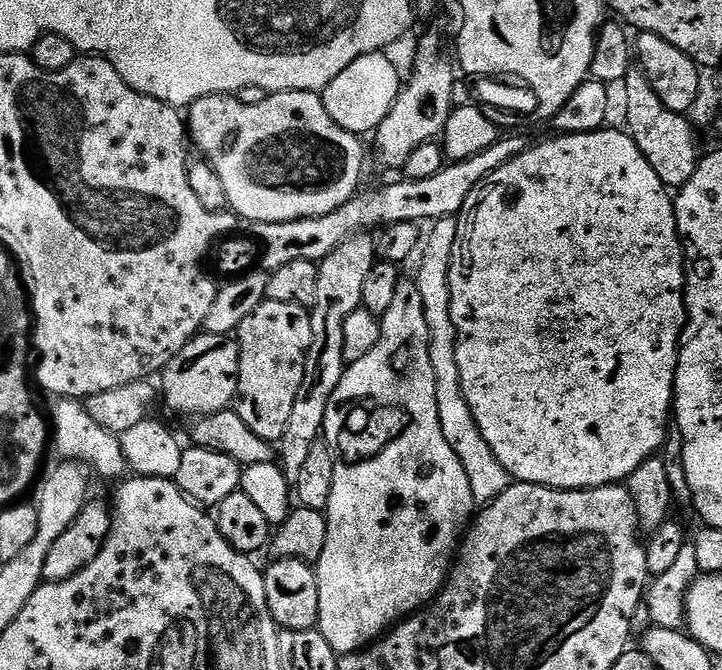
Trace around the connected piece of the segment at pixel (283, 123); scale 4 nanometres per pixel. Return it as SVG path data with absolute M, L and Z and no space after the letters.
M274 92L268 94L264 102L258 105L243 105L232 94L222 96L207 96L201 100L196 100L186 112L186 128L190 133L190 140L196 143L195 151L218 170L218 178L222 178L222 186L226 186L226 198L228 199L231 211L235 212L241 221L252 220L256 224L266 222L290 222L291 220L301 220L302 218L314 218L322 214L330 214L330 210L338 210L347 200L351 200L357 195L361 187L360 175L364 172L364 148L360 145L361 137L355 132L342 130L330 114L326 114L326 106L323 99L314 92Z

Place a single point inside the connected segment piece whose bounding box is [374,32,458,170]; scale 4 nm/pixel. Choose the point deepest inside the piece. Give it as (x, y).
(419, 114)

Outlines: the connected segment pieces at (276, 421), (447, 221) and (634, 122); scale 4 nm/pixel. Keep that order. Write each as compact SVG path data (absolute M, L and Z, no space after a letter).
M264 299L242 322L238 330L240 346L240 381L234 401L234 411L258 434L258 438L279 442L286 434L298 386L302 386L306 358L312 337L312 313L309 309L290 302Z
M444 216L429 227L432 229L426 232L426 243L419 253L420 269L414 273L414 279L418 290L422 292L422 306L426 310L428 349L430 362L434 366L434 386L438 390L438 414L442 422L442 434L446 442L450 442L450 450L458 454L458 462L462 462L466 470L466 478L470 478L470 490L477 505L487 506L507 490L513 479L502 466L502 462L494 458L494 450L490 450L486 438L482 438L482 430L478 430L478 422L474 422L474 414L462 394L462 382L456 361L456 327L448 315L448 267L454 254L454 242L458 238L456 222L456 216Z
M632 67L625 79L628 108L627 108L627 133L634 138L638 150L654 166L654 174L662 178L669 189L679 190L683 188L690 178L694 178L694 170L702 159L700 144L696 141L696 128L688 121L689 117L683 112L671 112L665 108L662 98L654 94L650 82L644 77L639 67Z

